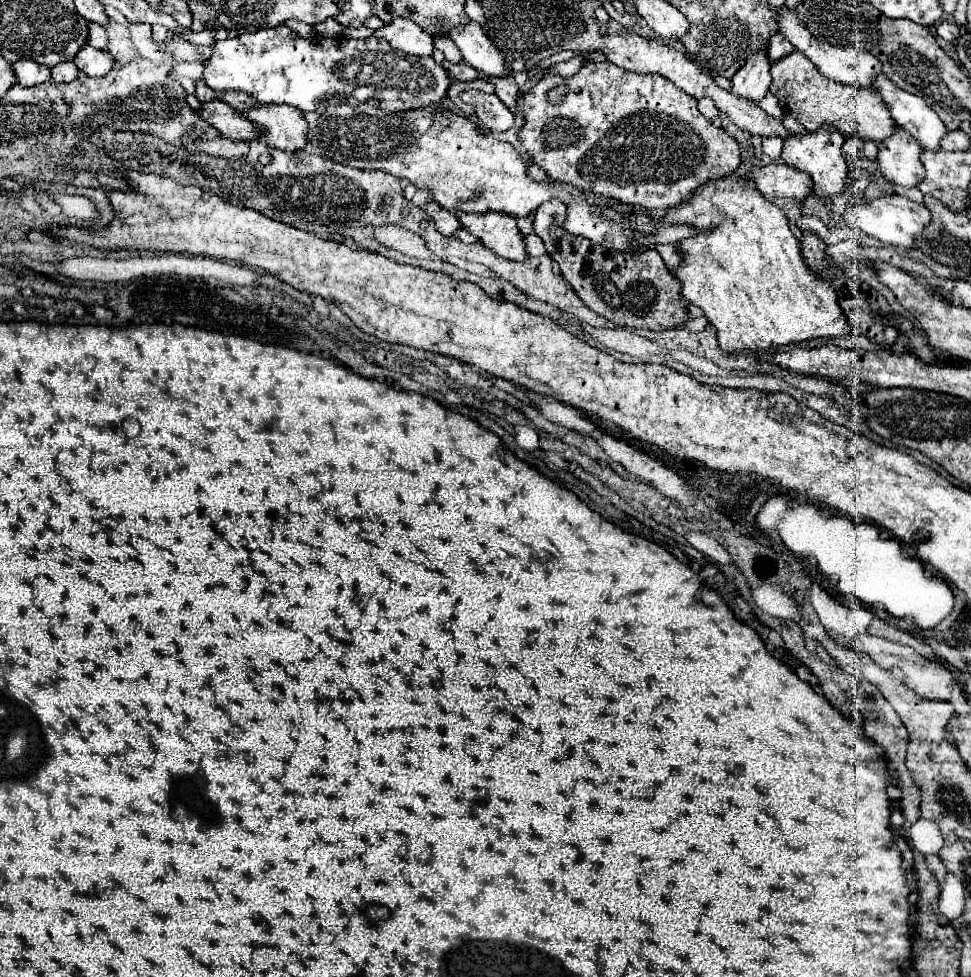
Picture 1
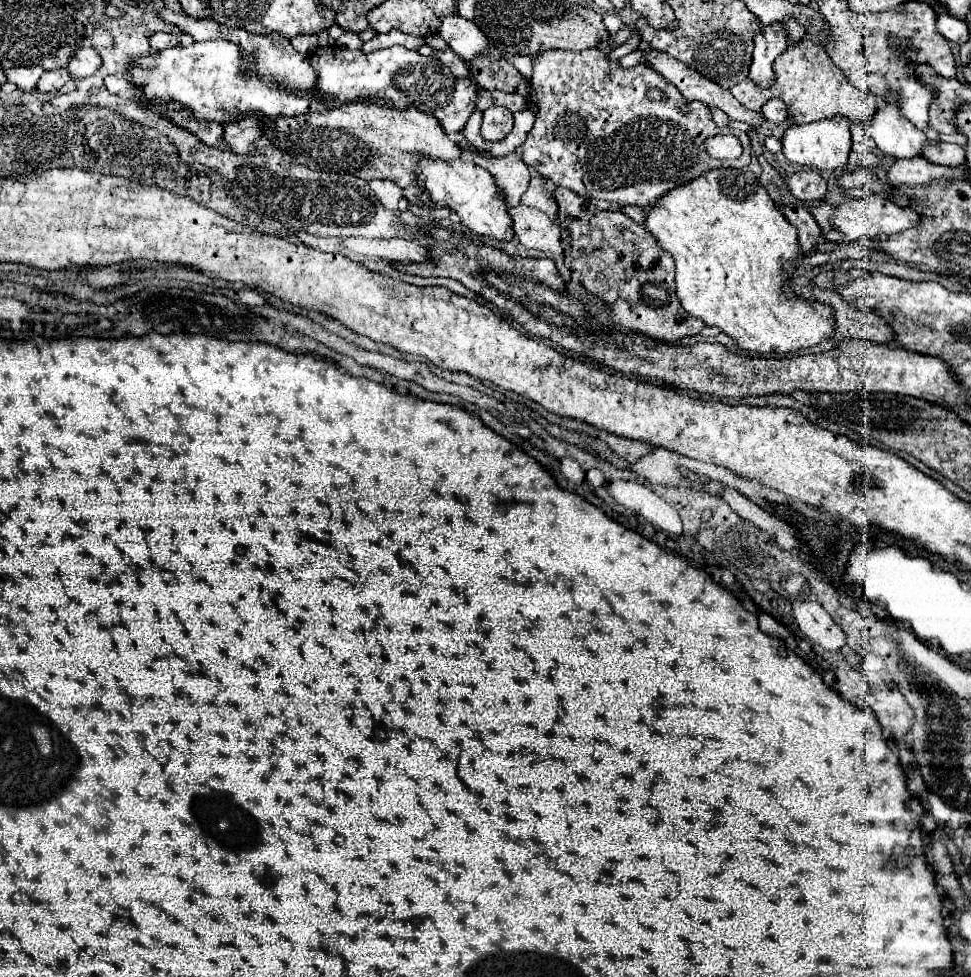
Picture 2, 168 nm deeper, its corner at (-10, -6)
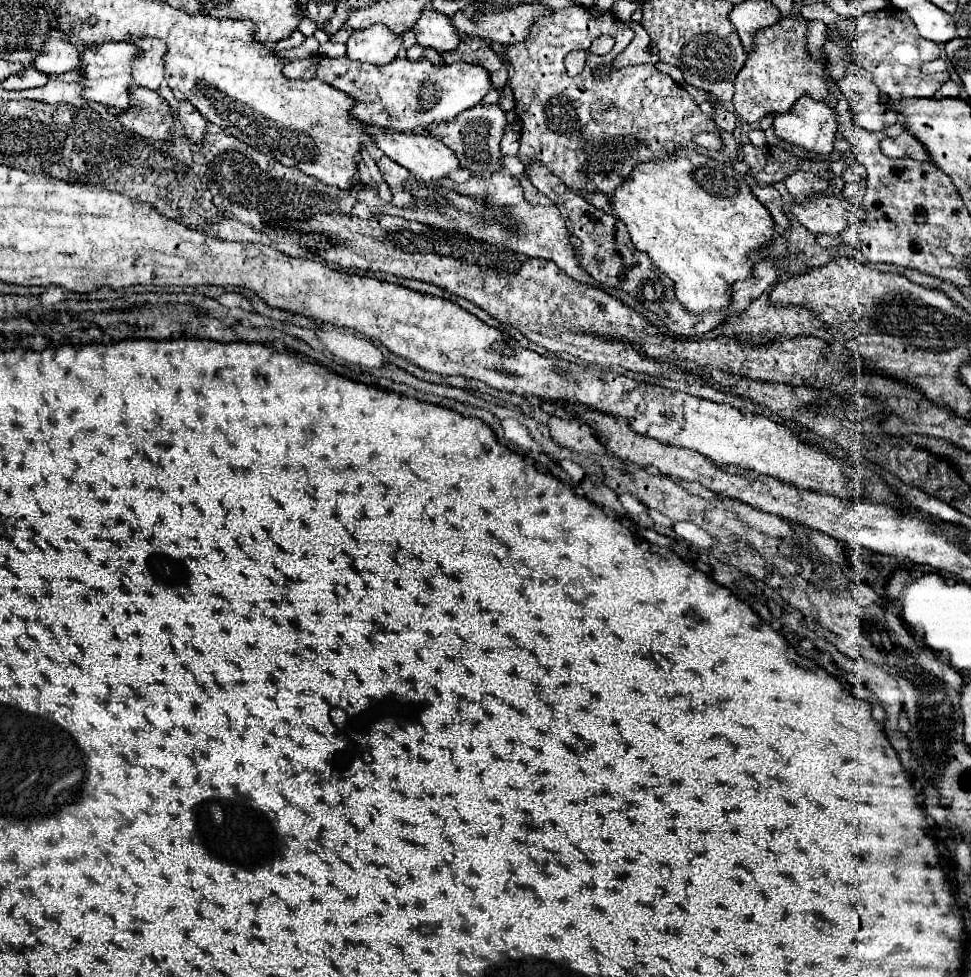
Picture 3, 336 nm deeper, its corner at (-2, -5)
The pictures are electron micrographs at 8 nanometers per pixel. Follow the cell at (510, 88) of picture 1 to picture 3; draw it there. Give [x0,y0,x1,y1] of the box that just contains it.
[443,37,507,91]

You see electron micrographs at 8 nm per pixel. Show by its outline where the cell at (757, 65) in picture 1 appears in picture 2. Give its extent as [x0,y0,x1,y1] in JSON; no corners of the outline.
[749,24,789,88]

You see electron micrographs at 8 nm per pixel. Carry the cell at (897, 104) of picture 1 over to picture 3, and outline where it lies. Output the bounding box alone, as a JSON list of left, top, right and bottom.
[801,3,949,101]

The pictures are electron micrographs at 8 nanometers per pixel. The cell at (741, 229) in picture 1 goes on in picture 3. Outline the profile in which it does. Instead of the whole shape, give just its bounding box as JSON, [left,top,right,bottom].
[611,149,777,313]

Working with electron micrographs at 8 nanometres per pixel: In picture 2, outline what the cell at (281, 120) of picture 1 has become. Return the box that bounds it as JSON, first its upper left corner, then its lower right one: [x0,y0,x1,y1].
[223,116,261,154]

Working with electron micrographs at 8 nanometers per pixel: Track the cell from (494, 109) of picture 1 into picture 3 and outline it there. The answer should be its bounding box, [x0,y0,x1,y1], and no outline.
[429,105,505,175]

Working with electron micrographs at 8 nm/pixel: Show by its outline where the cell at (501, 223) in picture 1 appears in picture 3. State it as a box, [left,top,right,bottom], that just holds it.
[369,127,461,183]

